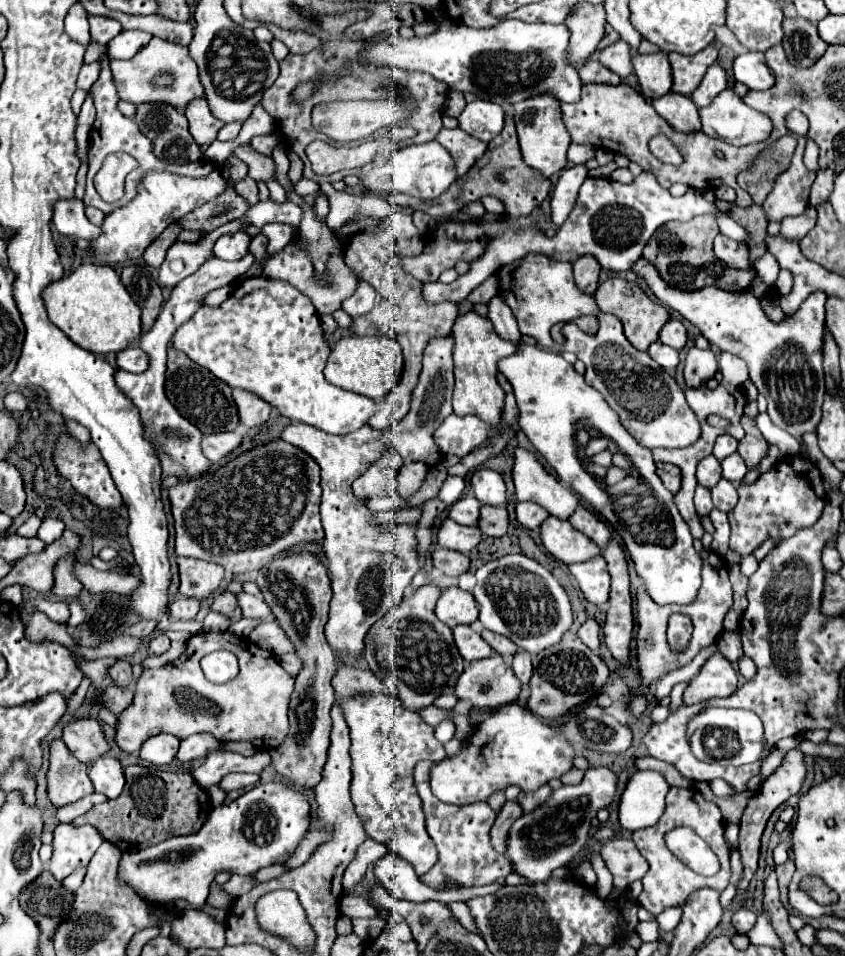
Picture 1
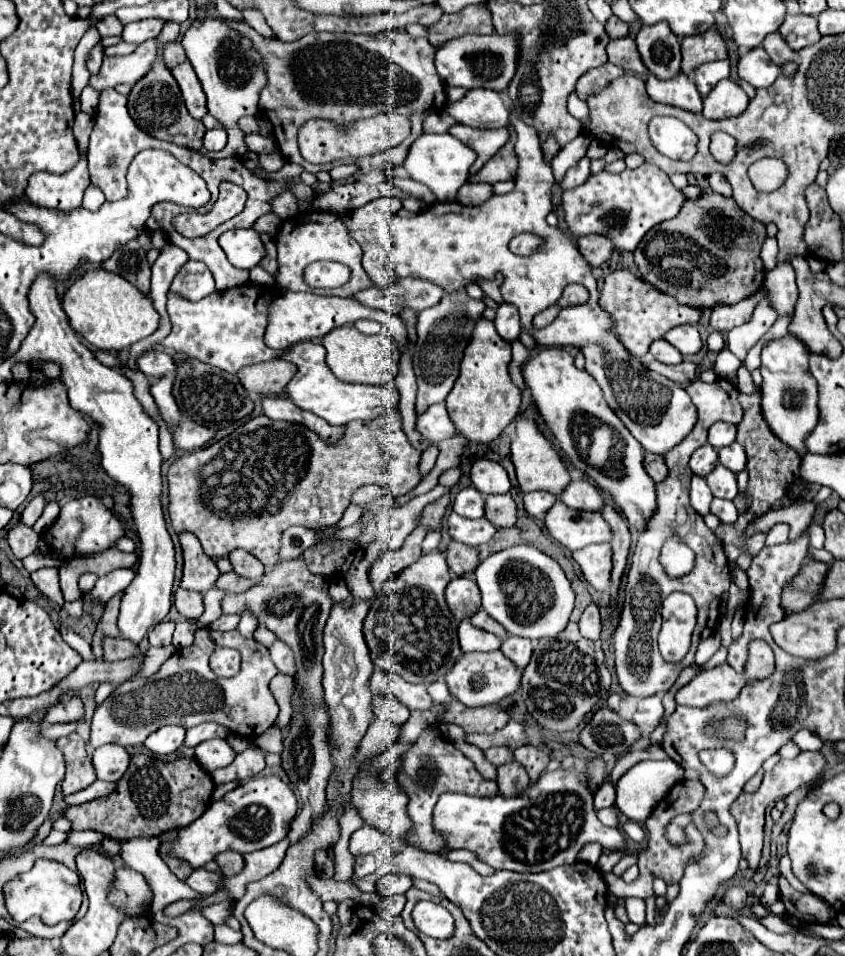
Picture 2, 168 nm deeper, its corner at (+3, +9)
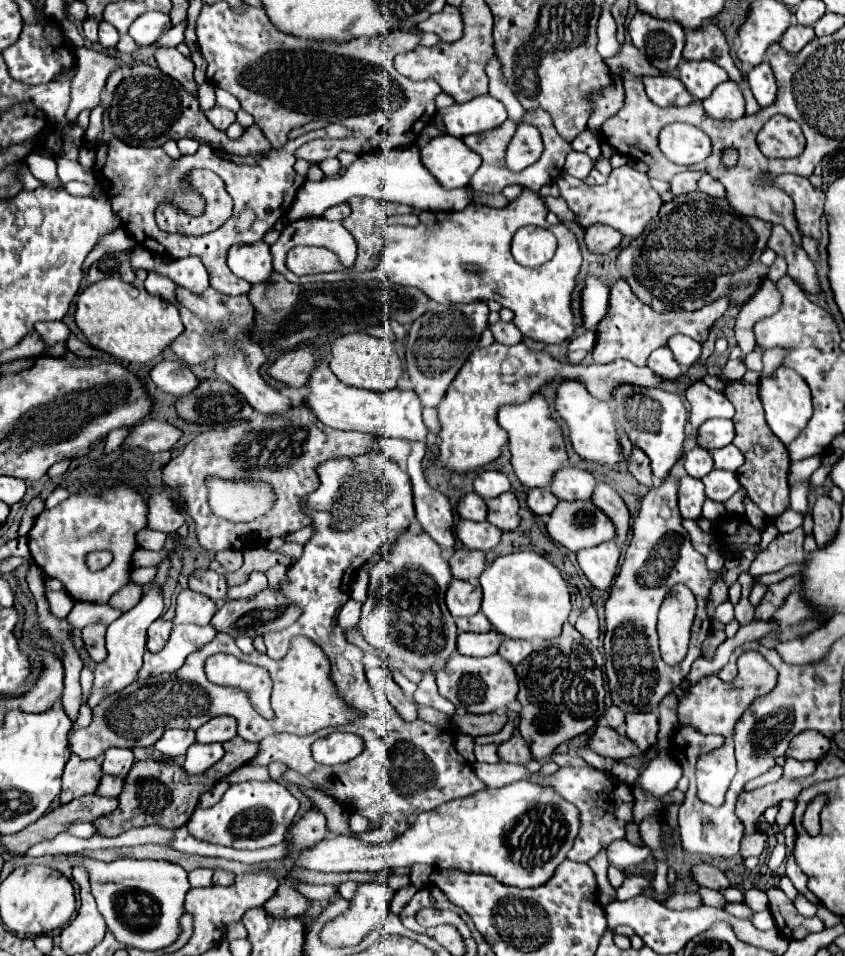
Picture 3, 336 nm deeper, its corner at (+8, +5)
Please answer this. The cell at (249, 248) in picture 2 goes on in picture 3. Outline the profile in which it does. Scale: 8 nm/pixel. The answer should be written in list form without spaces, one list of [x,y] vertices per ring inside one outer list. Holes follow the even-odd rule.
[[[262,240],[256,244],[232,246],[228,252],[228,266],[238,278],[250,284],[268,282],[274,272],[270,246]]]

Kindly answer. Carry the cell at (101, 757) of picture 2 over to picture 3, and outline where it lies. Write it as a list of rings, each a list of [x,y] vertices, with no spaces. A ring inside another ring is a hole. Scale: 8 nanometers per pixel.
[[[108,748],[102,758],[102,770],[106,774],[128,774],[134,764],[134,754],[128,748]]]

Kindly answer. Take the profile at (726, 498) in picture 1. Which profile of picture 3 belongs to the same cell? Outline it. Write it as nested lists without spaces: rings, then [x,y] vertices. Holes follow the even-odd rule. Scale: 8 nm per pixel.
[[[712,470],[702,482],[706,486],[706,496],[714,502],[726,502],[740,488],[736,474],[728,470]]]

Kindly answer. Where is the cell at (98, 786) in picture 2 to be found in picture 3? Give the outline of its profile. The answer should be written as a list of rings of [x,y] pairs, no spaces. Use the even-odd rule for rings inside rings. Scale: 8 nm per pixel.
[[[104,774],[102,780],[100,780],[100,788],[98,788],[98,794],[102,796],[120,796],[122,788],[124,788],[124,780],[126,776],[110,776],[110,774]]]

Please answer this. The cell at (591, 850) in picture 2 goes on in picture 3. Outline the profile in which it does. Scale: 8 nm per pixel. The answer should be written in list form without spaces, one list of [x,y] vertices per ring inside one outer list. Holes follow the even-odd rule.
[[[592,766],[586,768],[560,768],[552,776],[540,778],[540,786],[552,788],[558,796],[572,802],[580,812],[580,832],[574,840],[572,852],[568,852],[568,860],[574,862],[588,862],[592,856],[596,856],[598,850],[606,848],[610,842],[626,836],[626,826],[634,820],[632,806],[632,786],[618,782],[608,772],[600,772]]]

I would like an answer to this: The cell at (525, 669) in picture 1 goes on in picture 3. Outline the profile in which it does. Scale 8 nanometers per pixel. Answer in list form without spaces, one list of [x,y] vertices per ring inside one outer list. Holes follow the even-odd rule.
[[[504,640],[498,654],[506,658],[510,664],[520,664],[532,652],[532,644],[528,640]]]

